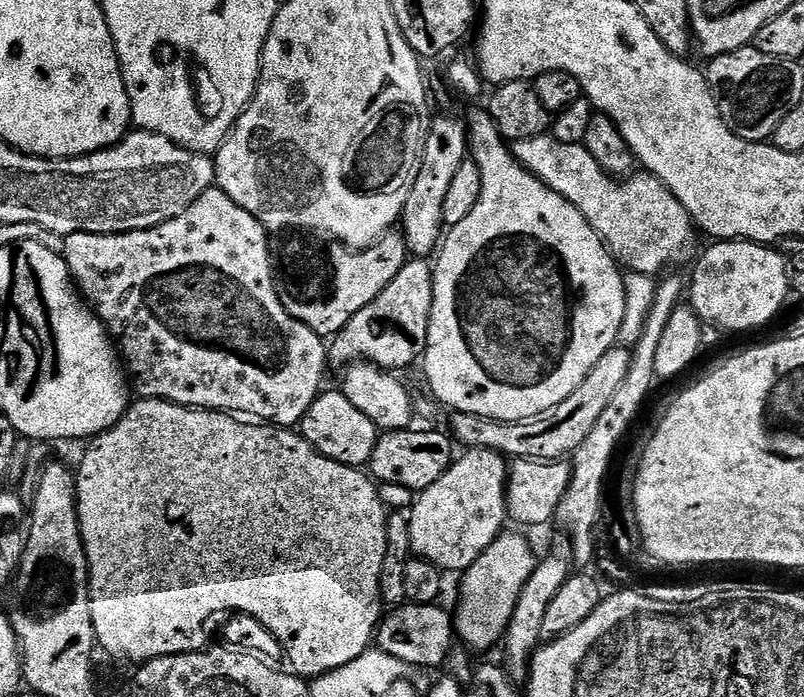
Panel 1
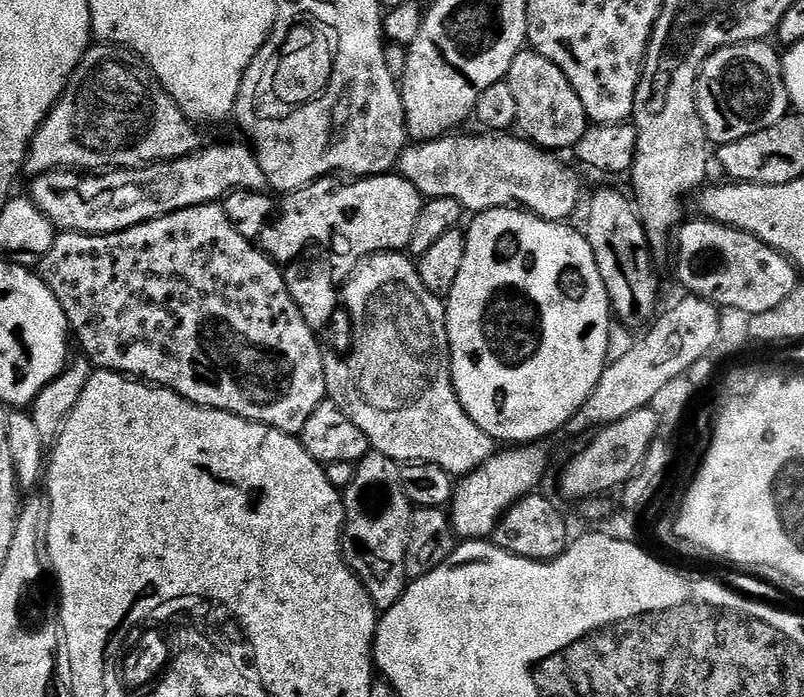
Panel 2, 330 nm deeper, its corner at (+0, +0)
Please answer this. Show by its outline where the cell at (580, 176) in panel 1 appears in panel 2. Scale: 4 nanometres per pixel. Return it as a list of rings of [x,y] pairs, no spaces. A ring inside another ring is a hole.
[[[449,134],[441,136],[438,140],[409,143],[400,156],[399,175],[408,179],[419,190],[421,196],[429,200],[454,198],[454,202],[458,202],[472,214],[517,204],[521,209],[530,211],[544,220],[568,222],[573,219],[571,216],[575,214],[576,207],[580,204],[580,180],[576,177],[574,169],[567,168],[556,157],[559,155],[537,148],[529,140],[517,138],[512,134],[460,135]]]

